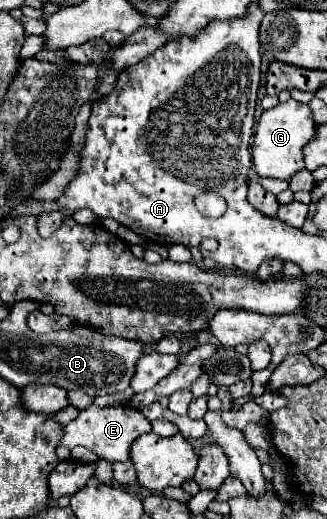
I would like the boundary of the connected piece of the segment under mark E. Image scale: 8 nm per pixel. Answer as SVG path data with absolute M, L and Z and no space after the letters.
M124 404L124 406L106 406L106 408L98 408L98 406L90 406L86 410L80 412L80 416L76 420L72 420L70 424L64 426L64 438L62 438L62 446L66 448L74 448L74 446L84 446L92 452L98 454L100 460L108 460L108 462L124 462L130 458L130 446L132 442L146 434L152 432L150 422L146 420L146 416L138 410L134 410L132 406Z

